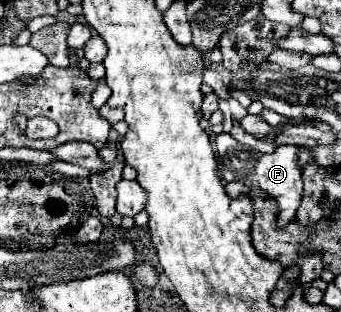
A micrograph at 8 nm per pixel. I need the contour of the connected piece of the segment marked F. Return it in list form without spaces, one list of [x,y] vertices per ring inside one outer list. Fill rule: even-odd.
[[[223,132],[215,138],[215,148],[217,148],[217,162],[219,162],[223,182],[243,182],[249,188],[263,190],[277,204],[277,224],[285,228],[289,222],[293,222],[301,202],[301,194],[303,194],[301,168],[297,162],[297,152],[299,152],[297,146],[291,146],[291,144],[279,146],[273,154],[263,154],[263,156],[247,154],[245,146],[233,140],[231,134]]]

